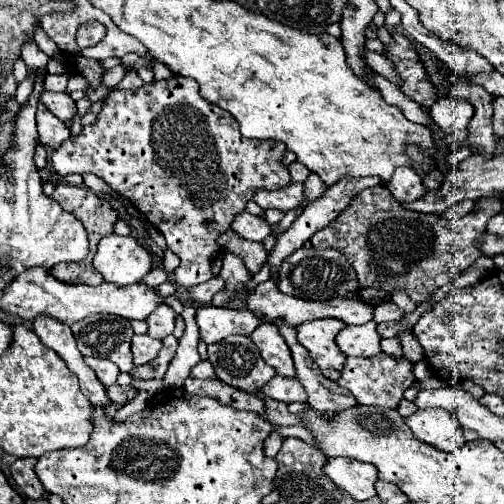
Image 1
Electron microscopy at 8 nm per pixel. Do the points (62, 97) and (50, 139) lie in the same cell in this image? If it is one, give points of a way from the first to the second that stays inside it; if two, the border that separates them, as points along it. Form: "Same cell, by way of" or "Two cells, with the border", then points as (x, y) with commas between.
Two cells, with the border (39, 103), (44, 104), (54, 116), (57, 116), (66, 123)

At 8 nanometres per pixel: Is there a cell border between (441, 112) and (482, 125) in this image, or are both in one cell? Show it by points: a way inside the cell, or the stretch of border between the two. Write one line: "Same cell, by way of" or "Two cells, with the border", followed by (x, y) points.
Two cells, with the border (450, 95), (451, 97), (456, 97), (457, 99), (467, 100), (474, 107), (474, 115), (472, 116), (470, 123), (468, 124), (467, 130)

